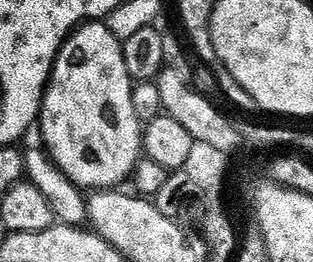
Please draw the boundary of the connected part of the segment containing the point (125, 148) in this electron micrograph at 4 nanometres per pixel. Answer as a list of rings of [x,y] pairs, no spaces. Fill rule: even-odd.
[[[88,21],[76,28],[68,40],[60,47],[60,52],[56,55],[56,64],[52,66],[52,78],[47,87],[44,88],[44,104],[40,107],[40,118],[38,120],[38,131],[40,127],[40,135],[44,138],[43,146],[46,148],[48,155],[51,156],[53,162],[60,168],[62,173],[79,189],[83,189],[88,193],[98,191],[106,191],[109,189],[119,188],[120,183],[124,183],[133,178],[136,166],[142,159],[142,148],[144,146],[144,127],[138,117],[138,113],[134,109],[134,97],[132,96],[134,84],[130,73],[126,73],[126,57],[124,56],[124,44],[111,31],[109,24],[104,21]]]

